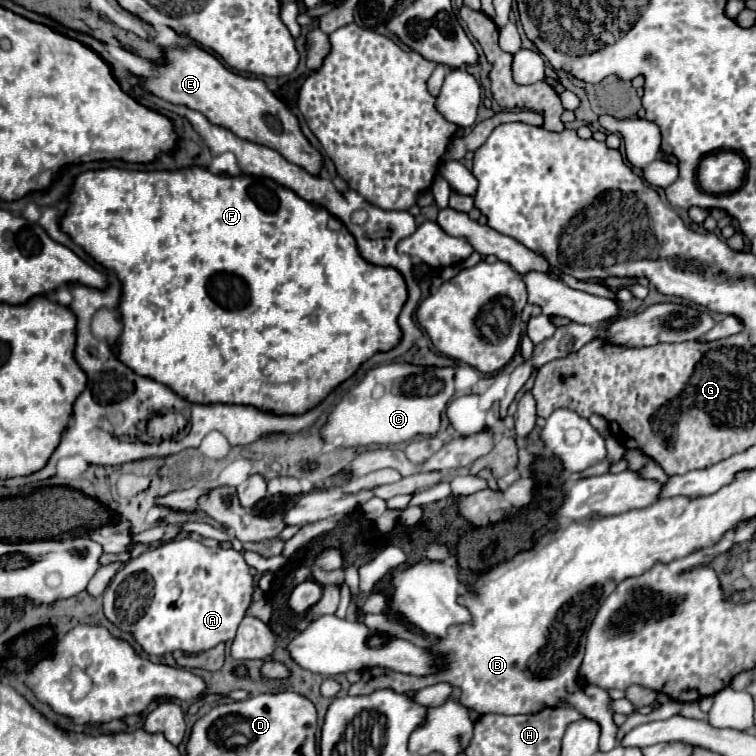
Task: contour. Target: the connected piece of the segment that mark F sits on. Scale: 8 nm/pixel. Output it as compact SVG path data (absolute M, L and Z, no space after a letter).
M112 167L102 171L86 171L76 177L70 193L70 209L64 213L60 225L76 245L80 245L102 267L116 271L122 281L120 311L124 331L120 335L118 359L124 365L142 377L168 385L174 393L190 403L236 403L250 405L260 411L272 411L274 415L302 415L304 411L310 411L322 403L372 355L392 351L402 341L398 315L408 299L408 289L400 271L392 267L378 267L362 259L356 241L346 227L338 231L328 227L330 217L332 215L324 207L300 199L294 191L266 177L224 177L202 167L182 171L126 171Z

